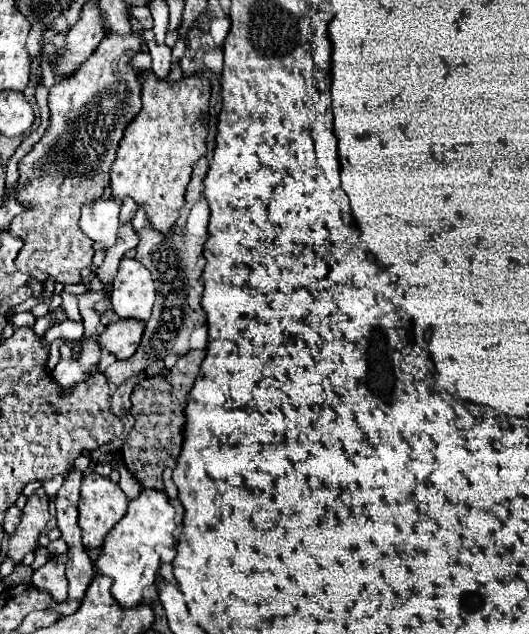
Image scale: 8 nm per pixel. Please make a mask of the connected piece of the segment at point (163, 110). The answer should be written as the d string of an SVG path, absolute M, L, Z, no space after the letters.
M151 69L139 71L141 79L141 97L143 107L139 111L139 117L127 125L127 133L123 133L123 141L119 143L117 159L111 165L111 189L113 197L133 197L137 205L141 205L147 211L149 223L157 231L169 231L177 217L179 209L185 203L185 191L191 179L191 165L205 155L205 139L209 133L207 121L209 121L209 95L211 95L211 81L205 79L203 73L195 73L191 77L169 81L159 79Z

